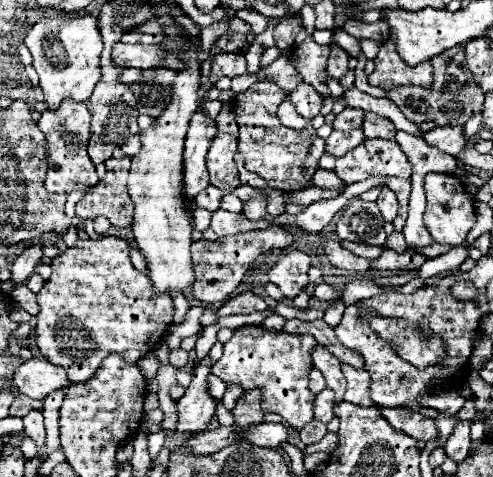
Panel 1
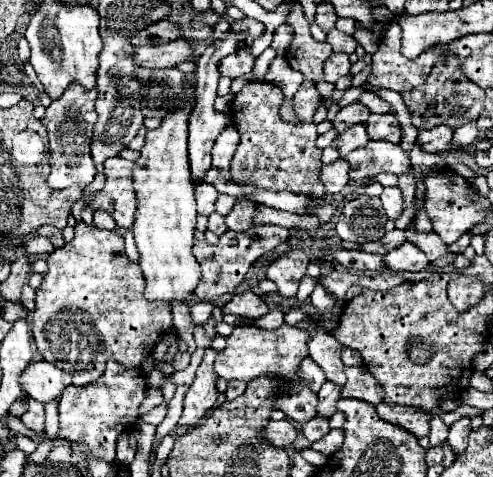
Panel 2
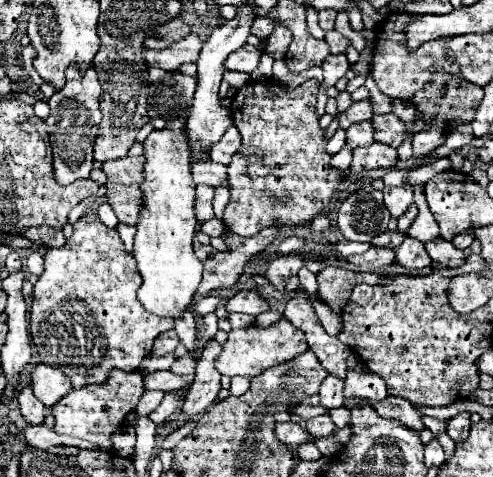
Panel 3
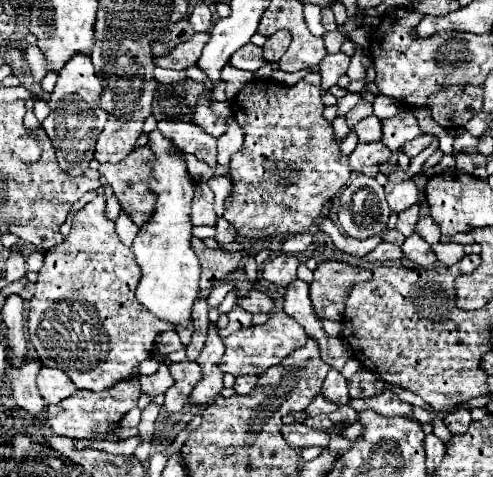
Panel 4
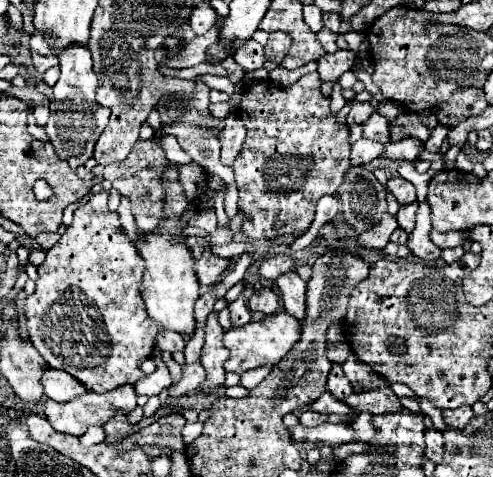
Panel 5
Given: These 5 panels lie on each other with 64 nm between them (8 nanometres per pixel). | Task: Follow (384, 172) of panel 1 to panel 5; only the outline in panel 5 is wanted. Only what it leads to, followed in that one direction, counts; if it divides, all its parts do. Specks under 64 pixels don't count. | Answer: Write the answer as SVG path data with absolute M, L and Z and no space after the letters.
M360 138L356 144L352 144L352 154L350 154L352 166L366 166L368 162L372 162L380 156L384 156L384 144L380 144L380 142Z

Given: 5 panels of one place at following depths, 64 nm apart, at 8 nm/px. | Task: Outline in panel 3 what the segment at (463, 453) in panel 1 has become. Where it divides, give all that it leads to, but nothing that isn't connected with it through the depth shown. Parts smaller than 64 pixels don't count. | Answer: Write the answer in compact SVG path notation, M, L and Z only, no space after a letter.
M460 412L458 416L448 420L448 436L456 444L464 442L468 438L468 432L470 432L470 414L468 412Z

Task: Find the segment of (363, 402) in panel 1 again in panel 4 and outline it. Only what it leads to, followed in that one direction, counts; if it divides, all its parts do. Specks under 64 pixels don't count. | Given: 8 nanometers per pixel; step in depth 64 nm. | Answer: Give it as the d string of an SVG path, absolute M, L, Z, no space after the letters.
M362 368L358 374L348 378L348 390L350 390L350 398L370 398L372 394L378 396L380 392L384 392L386 384L380 376Z

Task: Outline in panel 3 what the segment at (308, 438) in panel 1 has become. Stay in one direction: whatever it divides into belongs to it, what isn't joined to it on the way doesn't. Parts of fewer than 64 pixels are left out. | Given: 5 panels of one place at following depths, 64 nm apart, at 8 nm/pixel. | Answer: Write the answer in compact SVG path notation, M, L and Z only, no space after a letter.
M322 414L322 416L312 418L312 420L306 422L306 432L308 432L310 436L314 436L314 438L330 436L330 434L334 432L334 428L336 428L336 426L332 424L332 420L330 420L328 414Z

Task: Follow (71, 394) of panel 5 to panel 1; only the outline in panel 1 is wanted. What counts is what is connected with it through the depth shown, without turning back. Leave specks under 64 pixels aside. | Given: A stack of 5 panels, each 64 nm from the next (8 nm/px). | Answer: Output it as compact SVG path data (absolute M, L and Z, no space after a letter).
M30 358L16 368L14 384L22 394L34 400L44 400L50 392L66 386L68 376L64 368L54 366L44 358Z

